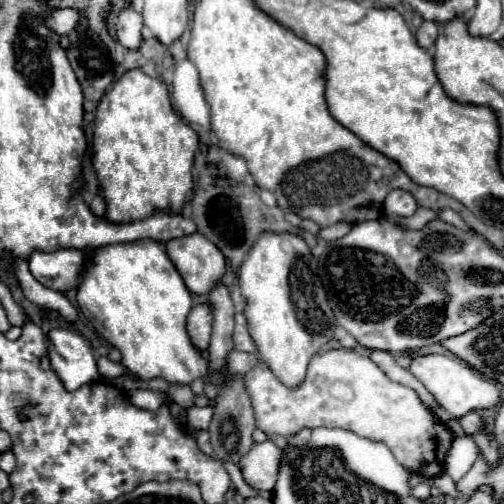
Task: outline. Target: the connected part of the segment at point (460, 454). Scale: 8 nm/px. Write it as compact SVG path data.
M456 437L448 451L448 475L458 483L478 457L478 445L468 437Z

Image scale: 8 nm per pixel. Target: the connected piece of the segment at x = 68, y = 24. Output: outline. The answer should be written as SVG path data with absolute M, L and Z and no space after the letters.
M56 9L46 15L46 25L58 35L68 35L70 31L74 31L78 21L80 21L78 9Z

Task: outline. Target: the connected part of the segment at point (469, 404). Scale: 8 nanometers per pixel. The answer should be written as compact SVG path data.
M418 355L410 365L410 373L424 383L424 387L434 395L434 399L454 417L462 417L470 411L496 409L500 405L500 389L494 379L484 377L474 367L470 367L462 359L454 359L448 355Z

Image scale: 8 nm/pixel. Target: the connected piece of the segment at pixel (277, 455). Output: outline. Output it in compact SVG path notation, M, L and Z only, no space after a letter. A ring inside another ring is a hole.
M254 443L246 457L240 457L238 469L244 481L258 491L272 491L278 475L278 465L282 461L282 451L272 443Z

